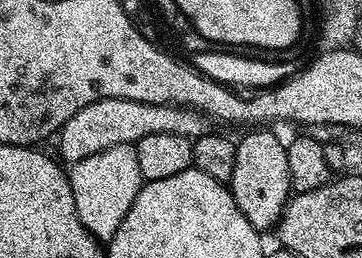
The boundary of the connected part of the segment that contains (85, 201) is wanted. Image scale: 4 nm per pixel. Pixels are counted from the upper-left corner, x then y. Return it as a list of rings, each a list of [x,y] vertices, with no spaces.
[[[133,144],[113,146],[112,149],[86,157],[73,164],[68,174],[73,203],[81,223],[96,239],[109,241],[120,227],[120,221],[127,215],[144,182]]]

